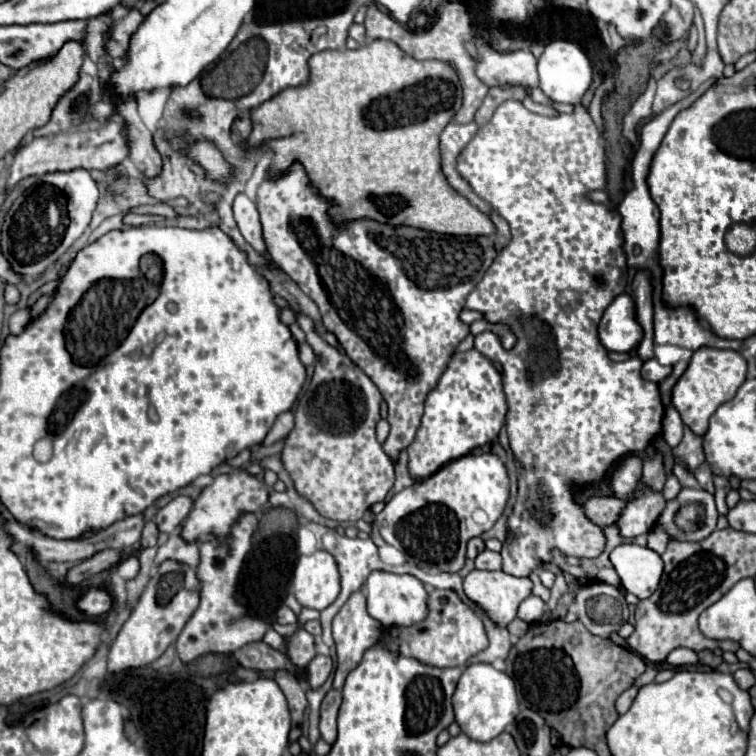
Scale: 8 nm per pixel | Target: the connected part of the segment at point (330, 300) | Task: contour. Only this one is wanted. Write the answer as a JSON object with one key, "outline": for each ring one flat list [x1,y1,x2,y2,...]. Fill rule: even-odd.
{"outline":[[293,162,277,180,265,178,257,188,255,204,261,216,267,254,283,272,289,274,293,282,299,284,309,298,317,302,325,328,337,336,351,362,371,378,387,402,387,422,391,424,391,432,383,444,383,450,391,460,397,460,399,452,415,440,427,394,437,386,441,374,455,354,457,344,469,334,469,324,461,322,459,314,465,308,465,298,477,286,477,282,481,282,483,274,497,256,493,238,459,236,457,264,455,236,443,236,411,226,381,224,371,218,341,222,337,226,329,216,333,202,319,194,301,162]]}

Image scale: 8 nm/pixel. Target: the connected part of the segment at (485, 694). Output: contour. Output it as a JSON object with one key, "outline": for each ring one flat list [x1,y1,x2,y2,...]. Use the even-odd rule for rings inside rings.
{"outline":[[471,664,459,678,457,690,453,694,453,710,463,734,477,742,489,742,499,736,519,714,513,680,505,672,495,670,491,664]]}

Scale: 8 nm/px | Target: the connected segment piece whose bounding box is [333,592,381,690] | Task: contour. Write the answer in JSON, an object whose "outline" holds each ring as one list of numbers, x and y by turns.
{"outline":[[363,592,353,594,353,598,349,598,349,602,335,616,335,620,333,620,333,638,335,638,335,646,337,646,337,670,335,670,335,678,333,678,333,688,341,690,343,684,345,684,347,674,359,666,365,650,375,646,381,638,381,624,367,614]]}

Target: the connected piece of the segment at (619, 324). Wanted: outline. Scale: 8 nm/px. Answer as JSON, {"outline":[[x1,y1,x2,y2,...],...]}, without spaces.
{"outline":[[619,294,605,310,599,324,599,338,607,350,631,352,641,342,641,324,637,322,635,302,629,294]]}

